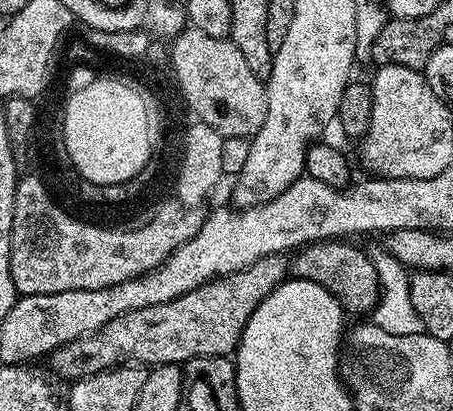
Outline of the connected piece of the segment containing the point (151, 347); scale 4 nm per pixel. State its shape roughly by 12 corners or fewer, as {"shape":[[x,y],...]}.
{"shape":[[262,256],[52,351],[75,380],[228,356],[290,274]]}

